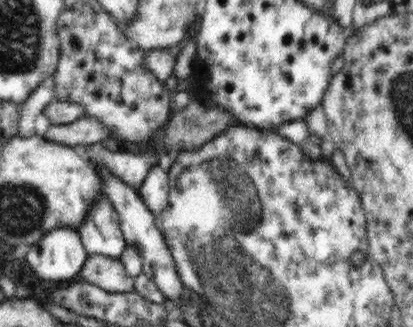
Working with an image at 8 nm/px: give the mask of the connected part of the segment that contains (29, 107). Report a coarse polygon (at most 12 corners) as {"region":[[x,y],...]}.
{"region":[[42,82],[20,107],[18,135],[35,136],[36,118],[55,100],[55,86]]}

